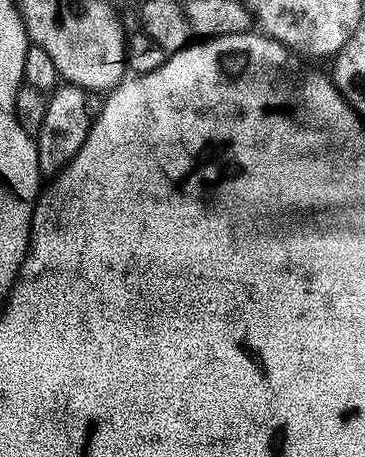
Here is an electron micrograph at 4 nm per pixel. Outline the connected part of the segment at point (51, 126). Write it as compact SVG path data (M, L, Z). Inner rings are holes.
M60 84L50 91L41 132L34 135L40 175L54 176L66 168L69 160L73 160L73 156L81 152L85 136L96 129L95 117L98 114L101 114L101 98L96 91L82 90L79 86L66 84Z

